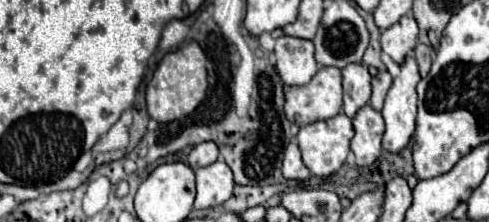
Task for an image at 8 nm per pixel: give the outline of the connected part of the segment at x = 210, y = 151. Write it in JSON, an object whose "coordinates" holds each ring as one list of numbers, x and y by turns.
{"coordinates":[[203,142,203,144,197,144,191,154,189,154,189,166,193,170,197,168,203,168,203,166,209,166,217,160,219,156,219,148,213,144,213,142]]}

